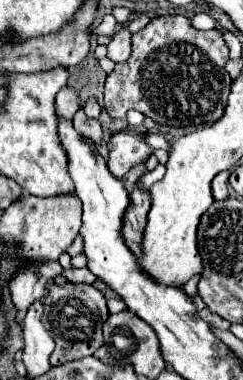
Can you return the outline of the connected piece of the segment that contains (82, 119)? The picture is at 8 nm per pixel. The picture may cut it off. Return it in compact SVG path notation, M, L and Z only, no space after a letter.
M79 110L73 118L73 126L75 130L83 136L83 138L89 138L91 142L99 144L103 140L103 128L101 128L101 122L99 120L93 120L89 116L85 116L83 110Z

